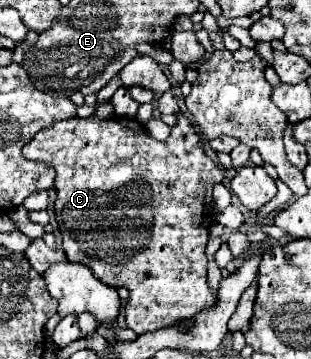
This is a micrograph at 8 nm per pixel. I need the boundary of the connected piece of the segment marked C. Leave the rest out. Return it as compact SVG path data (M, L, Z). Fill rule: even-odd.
M89 116L61 120L39 130L23 154L29 160L41 160L55 168L55 216L63 236L65 256L71 262L89 266L101 282L129 290L125 320L135 334L165 328L181 318L191 318L197 310L205 310L205 306L213 306L215 296L207 286L209 260L205 256L205 244L209 224L213 222L211 190L213 184L223 180L223 172L205 156L201 138L185 116L177 120L165 142L151 138L137 118L99 120L97 116Z

